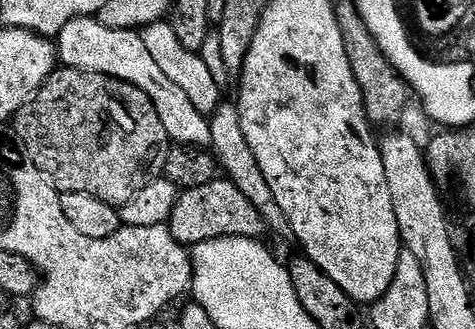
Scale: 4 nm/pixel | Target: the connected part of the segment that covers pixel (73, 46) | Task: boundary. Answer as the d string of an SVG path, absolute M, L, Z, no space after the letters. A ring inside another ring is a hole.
M94 16L78 17L69 22L59 33L57 57L68 69L109 75L145 92L156 108L166 134L174 144L199 148L210 146L212 141L210 120L206 114L197 111L197 107L186 98L185 91L182 91L177 83L170 81L170 78L162 73L161 67L154 61L138 30L105 27L105 23L101 23Z

